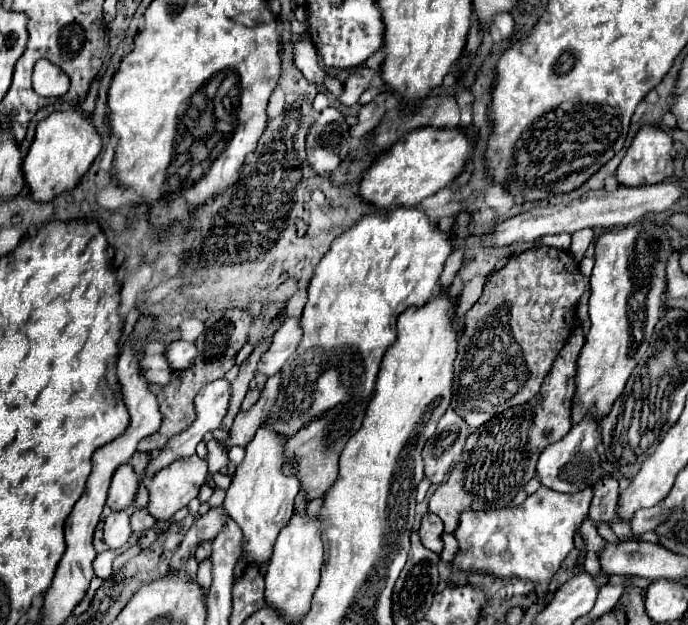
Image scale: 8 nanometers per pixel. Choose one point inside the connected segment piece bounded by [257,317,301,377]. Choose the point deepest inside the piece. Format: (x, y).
(283, 344)

